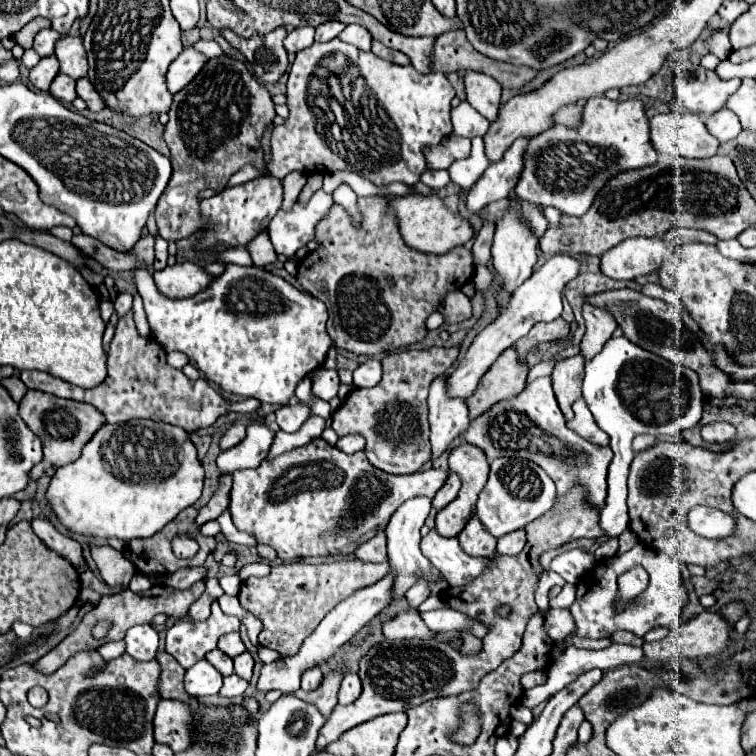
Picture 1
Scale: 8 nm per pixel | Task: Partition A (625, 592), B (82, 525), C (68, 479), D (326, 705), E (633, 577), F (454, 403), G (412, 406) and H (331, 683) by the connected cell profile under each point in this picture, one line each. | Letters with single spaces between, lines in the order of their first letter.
A E
B C
D H
F
G

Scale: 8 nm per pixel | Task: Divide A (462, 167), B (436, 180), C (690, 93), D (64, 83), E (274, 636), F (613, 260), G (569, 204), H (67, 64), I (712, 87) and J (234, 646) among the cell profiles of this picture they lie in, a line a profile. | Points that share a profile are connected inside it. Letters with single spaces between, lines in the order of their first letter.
A
B
C I
D
E
F
G
H
J

